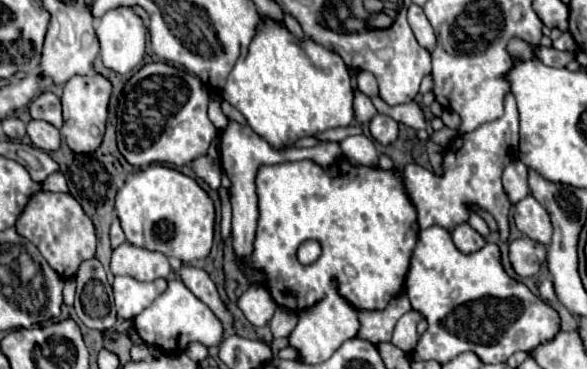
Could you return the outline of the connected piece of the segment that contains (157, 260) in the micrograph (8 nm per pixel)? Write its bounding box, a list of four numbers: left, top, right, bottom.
[110,243,172,281]

